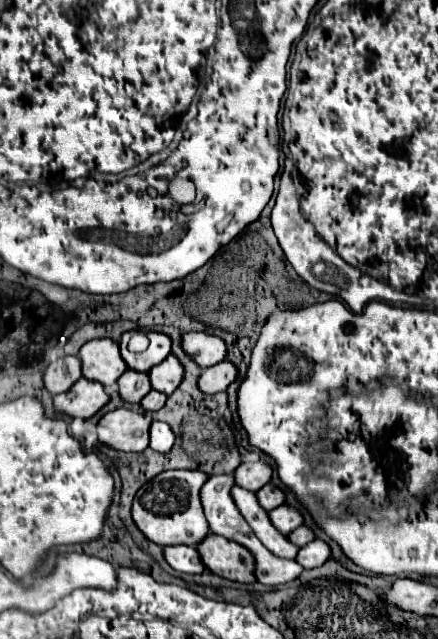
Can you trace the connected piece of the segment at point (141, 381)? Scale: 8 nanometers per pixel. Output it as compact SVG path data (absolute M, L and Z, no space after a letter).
M126 369L122 373L122 377L118 379L118 391L120 391L120 397L124 401L140 403L142 397L152 391L150 377L146 373L140 373L140 371L134 371L134 369Z

